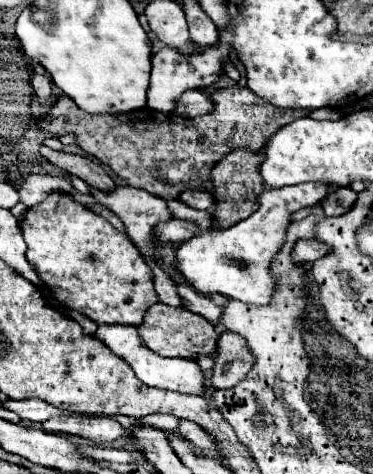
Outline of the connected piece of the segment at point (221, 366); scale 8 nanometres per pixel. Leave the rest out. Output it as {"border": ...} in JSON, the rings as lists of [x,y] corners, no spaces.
{"border":[[[221,333],[217,339],[215,367],[211,385],[215,389],[231,389],[247,377],[255,359],[247,347],[247,341],[237,333]]]}

